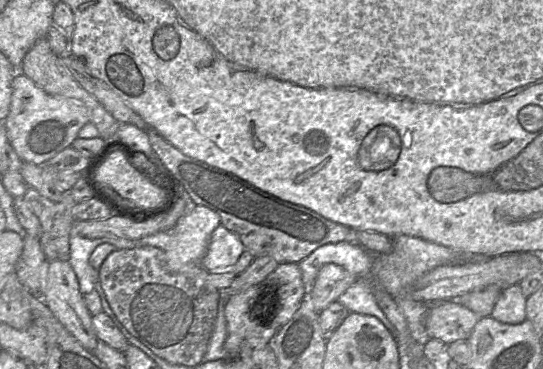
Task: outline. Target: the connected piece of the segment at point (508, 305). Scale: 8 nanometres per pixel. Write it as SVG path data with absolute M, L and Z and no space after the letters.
M519 284L504 288L490 317L504 324L520 324L526 320L526 299Z

